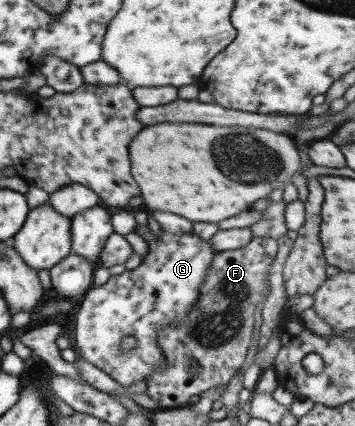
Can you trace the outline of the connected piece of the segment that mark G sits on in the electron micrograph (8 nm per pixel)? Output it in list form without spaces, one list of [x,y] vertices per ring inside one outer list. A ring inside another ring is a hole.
[[[135,227],[135,232],[147,244],[147,252],[141,256],[138,266],[132,270],[110,275],[107,281],[99,286],[90,287],[84,294],[76,314],[74,314],[74,344],[80,358],[102,370],[121,387],[130,387],[136,382],[146,382],[152,373],[158,373],[164,367],[162,351],[158,348],[157,332],[167,324],[179,324],[190,312],[191,304],[199,299],[199,288],[205,280],[207,268],[215,255],[210,241],[200,239],[194,234],[162,234],[155,237],[148,228]],[[124,337],[134,337],[132,351],[122,351],[120,342]]]

